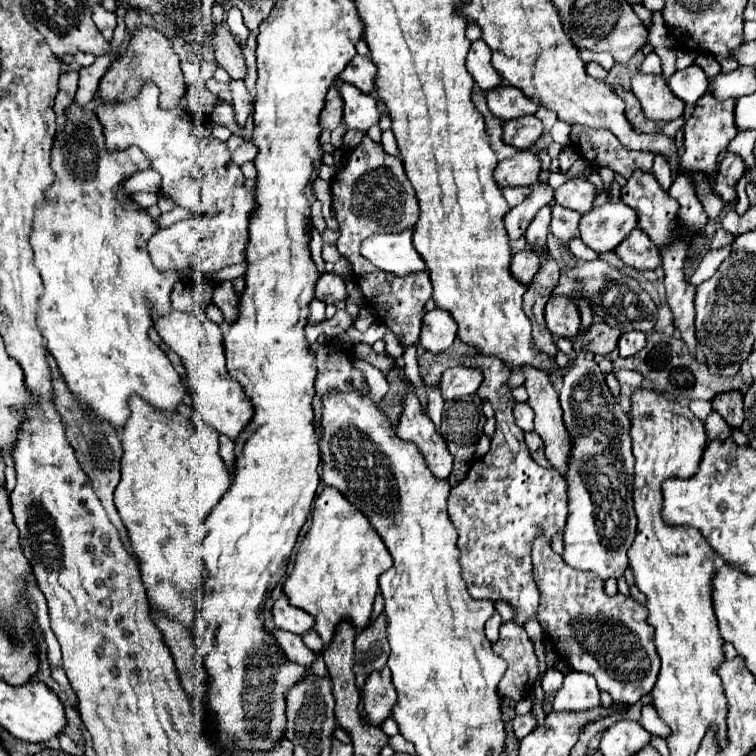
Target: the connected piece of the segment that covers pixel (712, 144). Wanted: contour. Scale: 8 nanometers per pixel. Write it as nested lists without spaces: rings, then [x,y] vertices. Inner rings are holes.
[[[707,91],[693,109],[693,115],[687,119],[683,131],[685,131],[685,141],[683,141],[683,155],[681,155],[681,169],[683,171],[705,171],[713,173],[717,167],[717,157],[721,151],[727,149],[729,141],[737,135],[735,129],[735,119],[733,119],[733,109],[735,109],[735,99],[731,101],[715,101],[711,93]]]

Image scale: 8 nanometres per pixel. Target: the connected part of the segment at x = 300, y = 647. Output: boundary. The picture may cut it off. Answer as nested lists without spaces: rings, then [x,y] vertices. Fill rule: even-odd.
[[[275,629],[273,635],[277,637],[277,643],[279,643],[279,647],[283,649],[283,653],[285,653],[291,661],[295,661],[295,663],[299,663],[299,665],[311,667],[311,665],[315,663],[315,659],[319,657],[319,653],[313,653],[309,647],[305,647],[305,643],[303,643],[303,639],[301,639],[299,635],[293,635],[293,633],[287,635],[287,633],[281,631],[281,629]]]

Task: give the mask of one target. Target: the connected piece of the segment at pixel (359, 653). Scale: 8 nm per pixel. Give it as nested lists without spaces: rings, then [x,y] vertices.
[[[379,615],[375,623],[371,623],[365,631],[355,637],[355,675],[357,675],[357,689],[361,691],[365,679],[371,671],[381,669],[389,659],[389,641],[385,633],[385,615]]]

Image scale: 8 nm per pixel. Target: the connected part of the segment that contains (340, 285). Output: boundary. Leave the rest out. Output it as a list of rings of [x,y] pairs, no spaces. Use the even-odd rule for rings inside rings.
[[[323,273],[317,281],[315,297],[323,303],[333,303],[333,305],[339,301],[345,301],[347,299],[345,281],[335,273]]]

